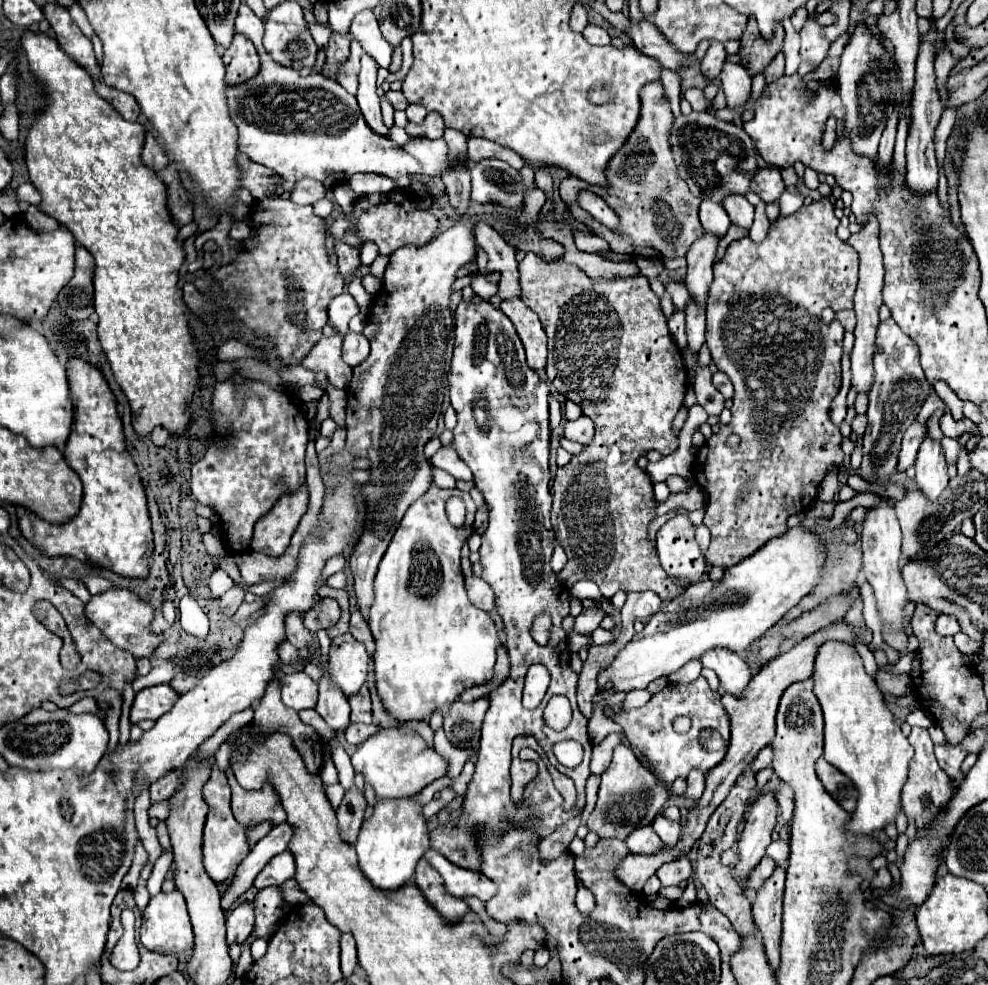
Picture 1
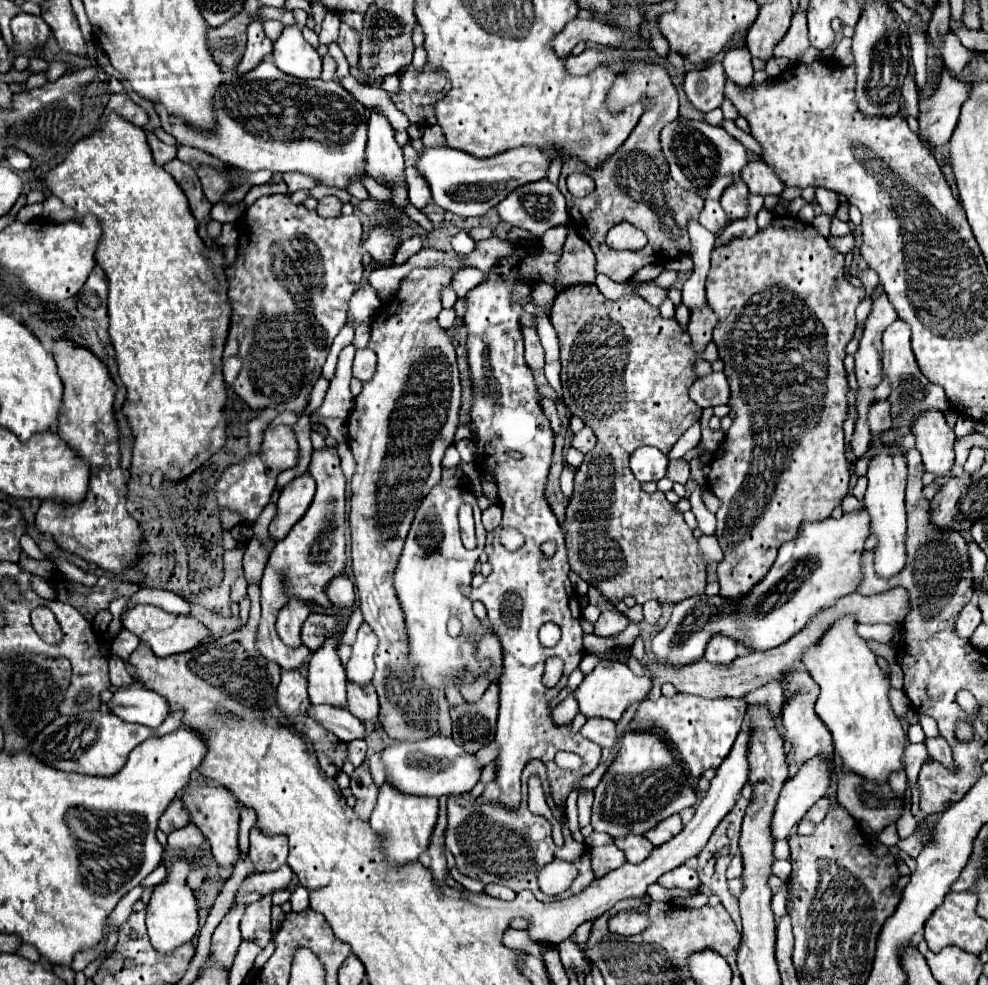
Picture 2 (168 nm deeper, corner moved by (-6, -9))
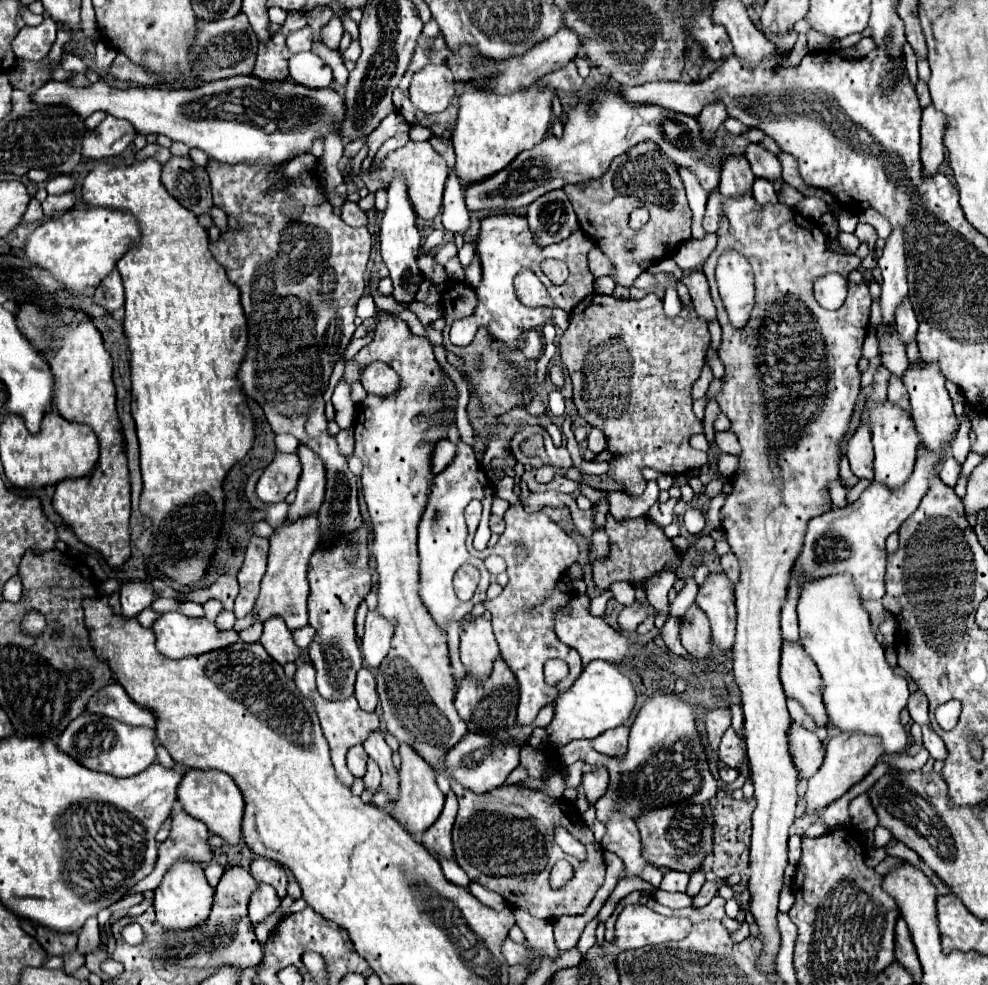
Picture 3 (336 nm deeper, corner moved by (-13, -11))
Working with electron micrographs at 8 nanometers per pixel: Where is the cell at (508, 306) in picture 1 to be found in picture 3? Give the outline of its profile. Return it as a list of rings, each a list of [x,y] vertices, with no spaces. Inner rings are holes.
[[[528,330],[528,332],[522,332],[520,334],[520,340],[518,340],[518,350],[528,358],[528,360],[536,360],[538,354],[542,352],[544,348],[544,342],[542,342],[542,332],[540,330]]]

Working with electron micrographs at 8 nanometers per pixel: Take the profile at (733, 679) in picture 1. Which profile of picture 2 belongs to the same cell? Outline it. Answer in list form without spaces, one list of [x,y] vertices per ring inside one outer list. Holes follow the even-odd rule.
[[[715,636],[711,638],[713,642],[709,642],[707,650],[705,650],[705,660],[711,664],[731,664],[737,658],[737,644],[729,638],[721,638]]]

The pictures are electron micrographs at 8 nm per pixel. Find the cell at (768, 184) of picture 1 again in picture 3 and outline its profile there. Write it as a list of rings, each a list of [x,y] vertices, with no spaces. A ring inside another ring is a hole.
[[[748,144],[744,154],[752,166],[754,176],[766,178],[770,182],[774,182],[782,176],[782,166],[780,166],[778,158],[772,152],[768,152],[762,144]]]

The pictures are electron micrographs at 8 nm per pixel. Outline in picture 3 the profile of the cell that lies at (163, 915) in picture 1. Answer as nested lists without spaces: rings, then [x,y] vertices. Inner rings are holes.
[[[178,860],[172,870],[168,870],[160,882],[160,886],[154,890],[154,910],[158,922],[166,930],[186,930],[198,924],[204,924],[210,908],[212,908],[212,896],[214,888],[208,884],[204,876],[204,868],[200,862],[192,860]]]

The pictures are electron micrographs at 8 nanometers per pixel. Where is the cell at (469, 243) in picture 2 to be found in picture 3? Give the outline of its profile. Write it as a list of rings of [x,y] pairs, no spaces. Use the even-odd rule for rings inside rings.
[[[450,170],[446,188],[444,188],[442,226],[444,226],[444,230],[448,230],[452,234],[466,232],[470,228],[470,216],[468,216],[468,208],[464,204],[464,190],[460,188],[460,180],[454,170]]]

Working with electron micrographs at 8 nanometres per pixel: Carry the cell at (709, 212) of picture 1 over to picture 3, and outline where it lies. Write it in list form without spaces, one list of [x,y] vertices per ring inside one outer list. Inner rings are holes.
[[[712,192],[708,196],[708,204],[706,204],[706,214],[704,214],[704,222],[702,228],[704,232],[716,232],[720,226],[720,216],[722,216],[722,202],[720,202],[720,194]]]

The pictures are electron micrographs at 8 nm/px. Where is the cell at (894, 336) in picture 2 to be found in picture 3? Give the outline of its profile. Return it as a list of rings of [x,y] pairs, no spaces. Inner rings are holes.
[[[904,300],[904,304],[900,304],[900,308],[896,308],[896,330],[898,330],[900,338],[904,340],[904,344],[908,344],[910,340],[916,338],[918,320],[916,320],[910,300]]]

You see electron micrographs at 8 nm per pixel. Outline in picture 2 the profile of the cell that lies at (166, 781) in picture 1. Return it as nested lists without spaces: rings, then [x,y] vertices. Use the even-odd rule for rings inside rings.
[[[175,798],[175,800],[169,804],[169,808],[161,814],[161,818],[159,818],[159,828],[169,834],[169,832],[173,832],[175,828],[183,828],[185,824],[189,824],[189,814],[187,814],[183,802],[181,802],[179,798]]]

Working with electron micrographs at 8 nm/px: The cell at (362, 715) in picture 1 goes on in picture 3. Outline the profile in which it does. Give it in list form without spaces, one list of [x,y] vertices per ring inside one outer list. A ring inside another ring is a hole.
[[[362,668],[358,672],[354,696],[356,696],[356,700],[358,700],[362,710],[374,712],[374,708],[378,704],[378,692],[376,692],[376,678],[374,678],[374,674],[368,668]]]

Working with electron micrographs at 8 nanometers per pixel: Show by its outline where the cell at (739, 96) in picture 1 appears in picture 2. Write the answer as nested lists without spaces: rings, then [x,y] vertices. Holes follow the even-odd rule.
[[[739,42],[737,46],[733,46],[725,58],[723,58],[723,68],[729,80],[733,80],[733,84],[747,88],[753,82],[753,66],[751,66],[751,54],[745,48],[745,42]]]

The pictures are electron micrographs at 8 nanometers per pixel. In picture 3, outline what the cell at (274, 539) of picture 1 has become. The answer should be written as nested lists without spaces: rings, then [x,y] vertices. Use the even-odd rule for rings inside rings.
[[[300,444],[296,454],[302,462],[302,476],[296,488],[296,500],[294,504],[290,504],[288,510],[288,520],[298,520],[306,512],[318,510],[320,504],[324,502],[324,484],[326,484],[324,462],[306,444]]]

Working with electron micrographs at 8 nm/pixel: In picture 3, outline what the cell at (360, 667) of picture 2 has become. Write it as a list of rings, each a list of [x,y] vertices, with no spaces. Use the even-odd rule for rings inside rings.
[[[370,610],[366,616],[366,628],[364,628],[364,638],[362,638],[362,654],[364,660],[370,668],[378,668],[384,656],[390,650],[390,640],[394,632],[392,620],[380,616],[380,612]]]

